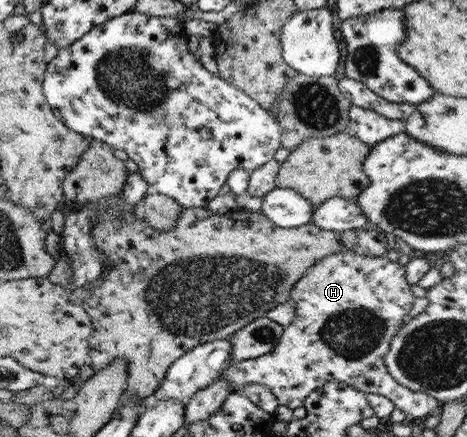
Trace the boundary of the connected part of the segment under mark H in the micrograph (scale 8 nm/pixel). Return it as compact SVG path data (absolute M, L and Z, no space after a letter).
M340 250L324 256L310 267L292 288L290 302L295 307L295 317L292 323L285 327L274 350L256 359L244 359L240 362L232 360L228 369L222 372L222 377L233 385L232 392L243 391L244 385L266 385L278 398L279 405L293 410L302 407L306 397L317 387L324 386L328 381L340 381L364 393L388 397L410 420L427 418L440 412L443 403L427 393L413 391L400 385L387 371L385 357L390 350L392 339L403 327L404 318L412 310L416 298L406 277L405 266L390 261L386 255L368 256L360 250Z

